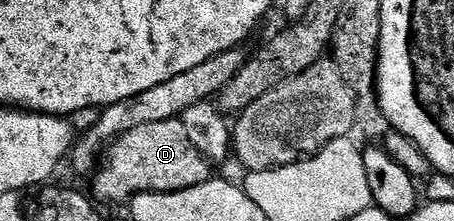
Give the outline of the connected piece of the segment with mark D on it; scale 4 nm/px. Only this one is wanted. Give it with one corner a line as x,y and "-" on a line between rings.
177,118
161,120
157,124
141,124
141,128
125,132
106,147
101,165
90,179
90,193
100,203
127,204
138,194
168,194
205,184
212,181
211,170
212,163
201,151
193,148
193,140
189,140
183,121

